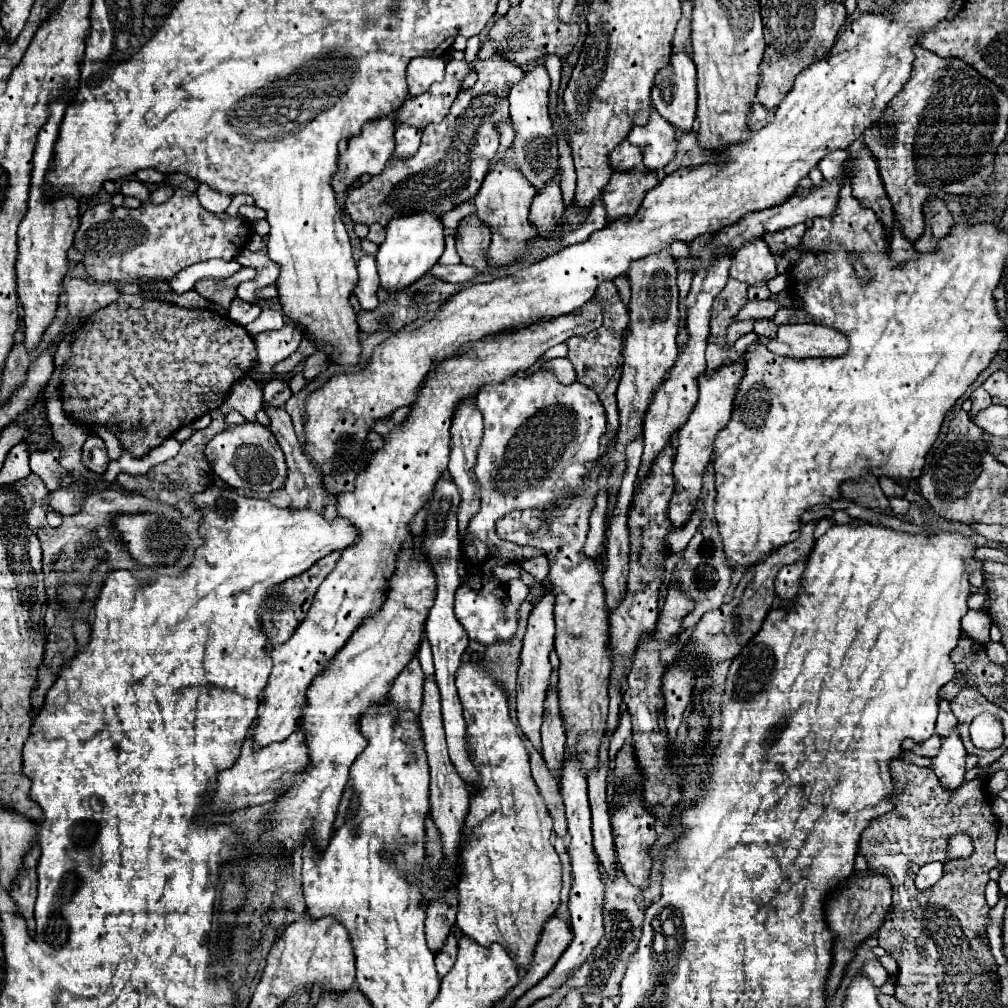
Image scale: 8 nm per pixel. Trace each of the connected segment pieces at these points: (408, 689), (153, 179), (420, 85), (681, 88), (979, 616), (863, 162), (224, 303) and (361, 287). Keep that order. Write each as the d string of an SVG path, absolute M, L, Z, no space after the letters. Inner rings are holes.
M414 656L410 660L410 664L396 678L396 682L390 690L390 702L396 708L406 708L406 710L412 710L414 714L420 714L422 686L424 686L424 674L422 674L418 656Z
M155 169L140 170L135 175L143 183L160 183L164 179L164 176Z
M414 58L408 64L408 98L424 94L434 82L444 80L444 60L442 58Z
M684 52L672 54L670 66L660 70L660 74L656 74L652 88L652 104L656 106L656 112L664 120L672 122L672 126L676 126L678 130L682 132L692 130L696 118L696 66L688 54Z
M968 610L968 614L962 618L962 630L970 638L976 638L976 642L990 642L990 626L992 620L984 610Z
M858 140L854 142L848 152L854 156L852 166L856 168L852 174L852 196L860 200L864 208L870 208L876 218L882 222L886 230L888 242L892 240L892 222L894 222L894 212L888 202L886 190L882 186L882 178L876 168L874 156L870 156L870 150L864 148L864 144Z
M242 268L238 270L234 276L230 278L224 278L224 280L216 280L216 278L202 278L200 282L196 282L194 290L206 298L208 302L214 302L214 304L220 304L222 308L230 308L230 302L234 300L234 290L238 288L240 282L246 282L246 280L252 280L256 276L256 270L254 268Z
M364 254L360 258L358 274L360 274L360 280L354 288L354 294L356 294L362 310L374 310L378 306L376 292L380 288L380 278L378 278L378 270L376 270L376 262L374 262L372 254Z

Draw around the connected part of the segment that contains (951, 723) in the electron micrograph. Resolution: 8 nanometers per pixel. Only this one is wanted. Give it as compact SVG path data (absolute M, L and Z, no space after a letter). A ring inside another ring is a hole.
M940 712L938 714L938 722L936 722L936 734L940 738L948 738L950 732L958 732L956 730L956 718L952 714L946 714L946 712Z

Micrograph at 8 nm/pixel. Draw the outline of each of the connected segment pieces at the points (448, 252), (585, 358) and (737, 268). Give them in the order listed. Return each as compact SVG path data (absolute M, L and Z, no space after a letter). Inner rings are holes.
M446 236L446 250L444 250L442 258L438 260L438 264L448 266L448 264L458 264L458 262L460 262L460 256L458 256L458 252L456 252L454 238L452 238L452 236Z
M602 282L596 290L594 296L596 302L600 302L604 306L604 324L598 330L592 330L586 336L576 336L570 338L566 342L568 346L568 360L572 362L574 370L576 370L576 380L592 390L598 392L598 398L606 410L608 416L608 432L606 438L610 440L616 434L618 428L618 408L616 408L616 388L622 376L622 348L624 348L624 334L628 328L628 310L622 304L618 290L614 286L614 282Z
M764 240L748 242L748 246L742 246L730 266L730 278L742 280L748 286L758 286L762 282L768 284L776 276L776 258L772 258Z

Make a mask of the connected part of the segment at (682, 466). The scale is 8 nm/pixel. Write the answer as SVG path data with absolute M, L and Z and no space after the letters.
M738 360L734 364L718 368L712 378L702 376L698 380L700 398L698 398L698 404L694 406L694 410L690 412L688 422L678 432L678 446L676 446L676 456L674 456L676 488L674 488L674 494L670 498L670 506L666 510L666 516L674 528L684 528L684 524L690 520L690 516L696 508L696 502L698 502L700 492L702 492L702 476L706 472L706 466L712 460L714 438L730 420L734 396L736 396L736 390L740 386L742 376L744 376L744 364L742 364L742 360Z

